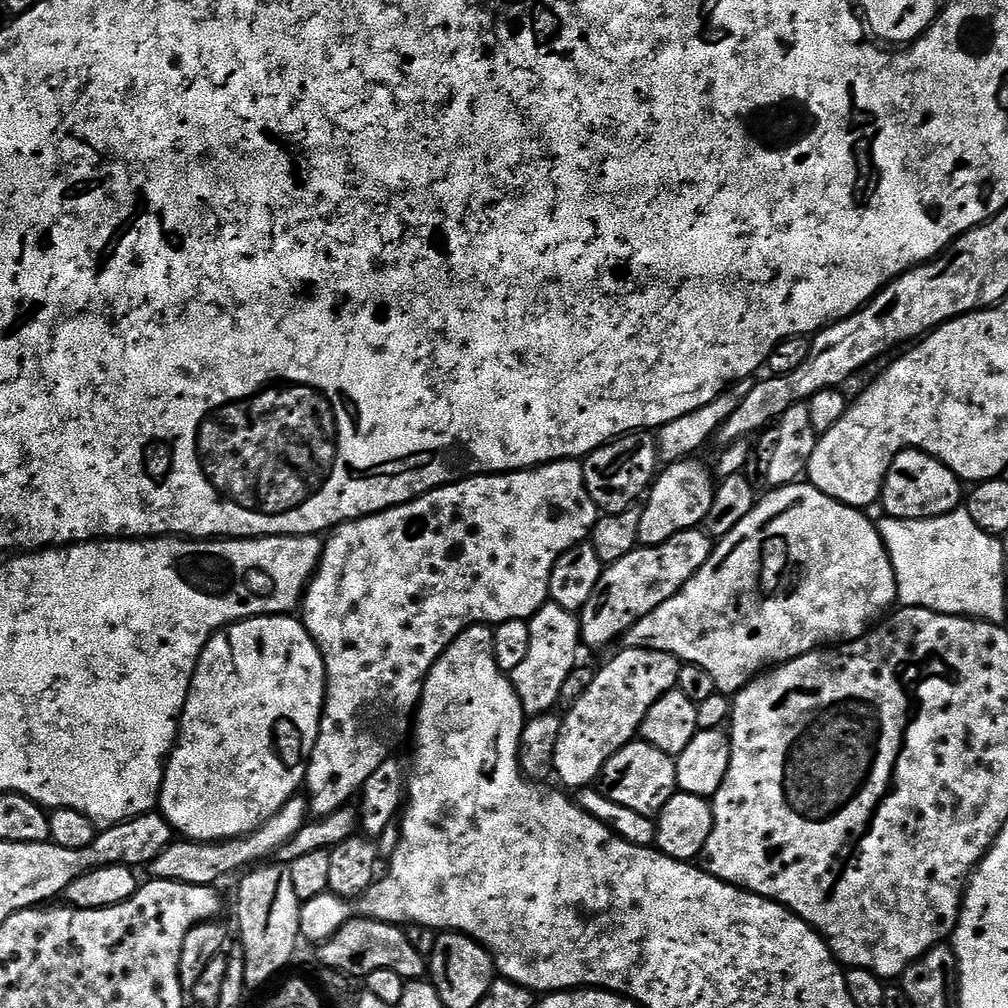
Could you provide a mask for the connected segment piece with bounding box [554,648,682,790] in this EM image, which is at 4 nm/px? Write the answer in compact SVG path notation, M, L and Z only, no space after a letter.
M645 648L620 650L620 653L604 669L600 668L595 673L592 683L581 694L576 704L567 709L566 715L563 717L562 734L558 738L558 746L554 750L555 779L557 781L560 779L559 783L565 789L579 790L595 785L599 781L601 770L611 756L637 739L650 706L654 706L654 702L658 702L658 698L662 698L676 688L681 667L681 661L677 660L675 656L671 656L669 652L651 652Z

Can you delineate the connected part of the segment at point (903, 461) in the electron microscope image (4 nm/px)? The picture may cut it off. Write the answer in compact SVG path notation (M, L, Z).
M903 448L899 454L894 458L894 462L890 462L890 470L886 474L884 479L884 488L880 492L880 498L878 501L879 507L884 507L882 510L884 516L893 516L896 520L925 520L926 518L938 518L942 514L950 514L955 508L961 507L962 501L965 499L965 489L962 487L962 481L960 477L955 476L946 465L938 458L934 458L930 452L921 452L919 448Z

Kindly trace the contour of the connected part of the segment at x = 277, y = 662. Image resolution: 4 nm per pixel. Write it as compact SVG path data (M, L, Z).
M295 615L251 616L248 620L240 620L237 624L230 624L215 632L200 655L200 661L186 698L184 712L180 715L180 730L175 744L172 745L172 752L164 765L164 781L158 808L170 822L172 829L185 840L201 842L229 840L250 834L258 826L266 823L271 816L278 814L278 810L282 810L282 806L286 806L286 802L291 796L297 795L305 783L308 762L312 758L312 751L318 742L320 733L325 691L324 660L320 657L318 646L312 641L310 634L304 629L303 623Z

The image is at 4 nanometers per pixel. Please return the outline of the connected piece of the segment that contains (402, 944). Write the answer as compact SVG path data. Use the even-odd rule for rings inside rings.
M353 918L338 929L334 935L328 940L323 941L319 945L321 965L335 972L343 972L349 978L366 978L374 970L398 970L398 974L402 974L405 982L413 980L422 980L426 976L426 958L422 954L418 954L418 950L414 950L414 946L410 942L408 932L403 927L387 924L381 920L373 920L371 918Z

